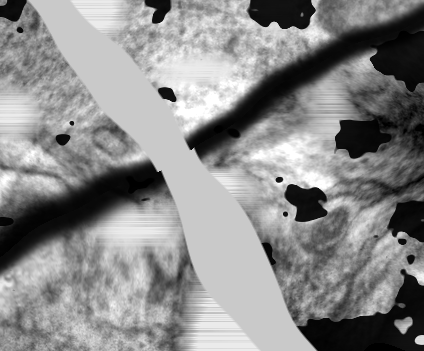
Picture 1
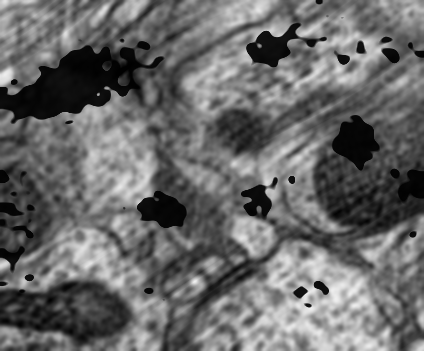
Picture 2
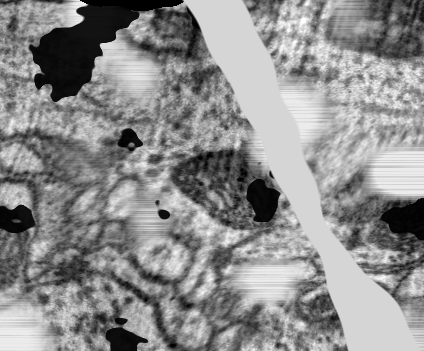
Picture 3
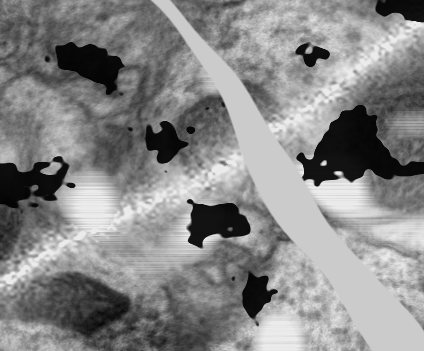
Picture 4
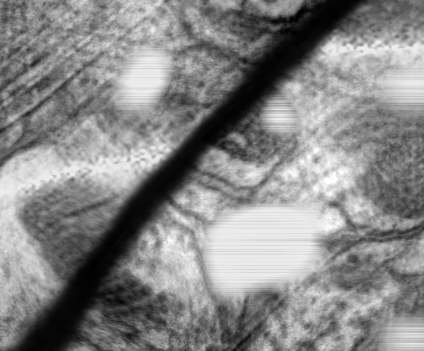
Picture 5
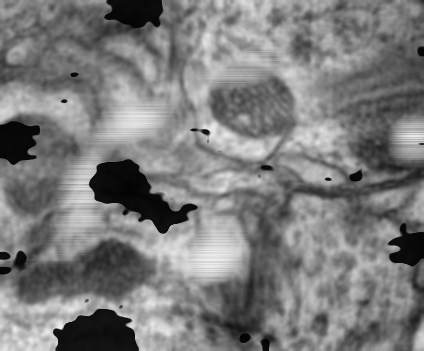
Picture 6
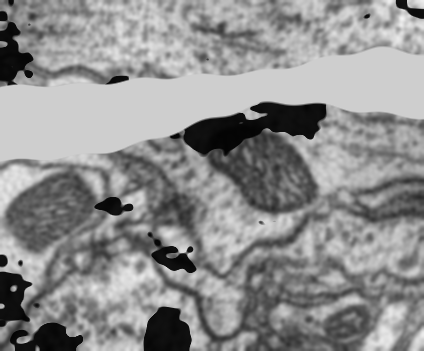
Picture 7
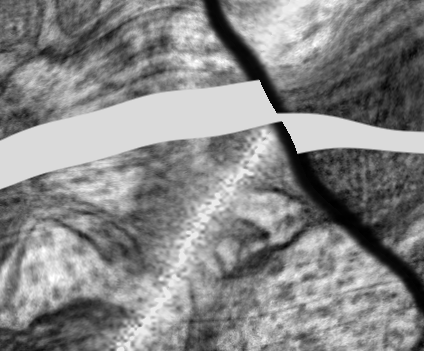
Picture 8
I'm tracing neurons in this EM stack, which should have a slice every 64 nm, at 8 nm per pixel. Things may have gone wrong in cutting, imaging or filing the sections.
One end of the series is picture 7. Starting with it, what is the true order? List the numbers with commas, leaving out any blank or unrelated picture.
7, 1, 3, 5, 6, 4, 8, 2

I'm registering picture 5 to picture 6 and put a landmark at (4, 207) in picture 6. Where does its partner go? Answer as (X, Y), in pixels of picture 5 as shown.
(42, 275)

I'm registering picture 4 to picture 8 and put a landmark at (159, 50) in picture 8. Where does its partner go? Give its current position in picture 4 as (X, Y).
(154, 89)

